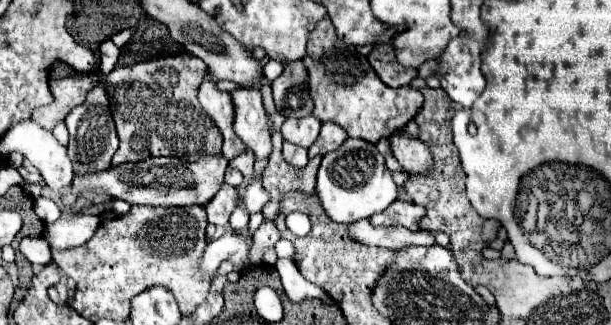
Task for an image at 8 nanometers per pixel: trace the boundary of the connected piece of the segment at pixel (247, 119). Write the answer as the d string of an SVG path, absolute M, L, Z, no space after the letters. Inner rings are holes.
M239 88L231 92L231 98L235 106L235 134L245 142L247 148L255 152L257 160L267 160L271 154L271 136L261 92Z

